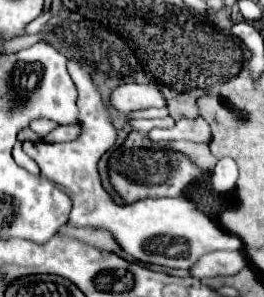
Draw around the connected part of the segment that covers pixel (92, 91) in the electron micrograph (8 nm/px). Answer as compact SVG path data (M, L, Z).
M69 61L67 71L77 87L77 121L81 125L81 133L75 141L67 143L45 143L45 141L25 141L23 151L39 165L41 175L55 185L65 187L73 201L73 211L69 225L75 227L103 227L109 229L117 243L123 247L125 253L135 257L137 261L145 263L145 253L159 253L159 263L163 267L175 267L175 269L191 269L199 257L211 251L227 249L227 251L239 251L243 249L243 241L233 235L225 233L221 227L217 227L199 207L187 197L177 199L145 199L131 205L117 205L113 197L105 191L99 177L99 159L103 153L115 145L117 141L117 129L113 125L113 119L107 111L107 105L97 89L97 85L91 79L91 73L79 63Z

